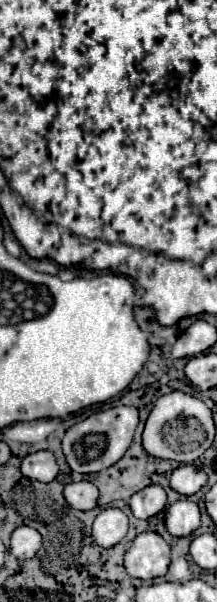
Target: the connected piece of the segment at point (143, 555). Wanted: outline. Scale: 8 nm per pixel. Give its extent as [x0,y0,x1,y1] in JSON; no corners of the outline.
[124,532,170,580]

